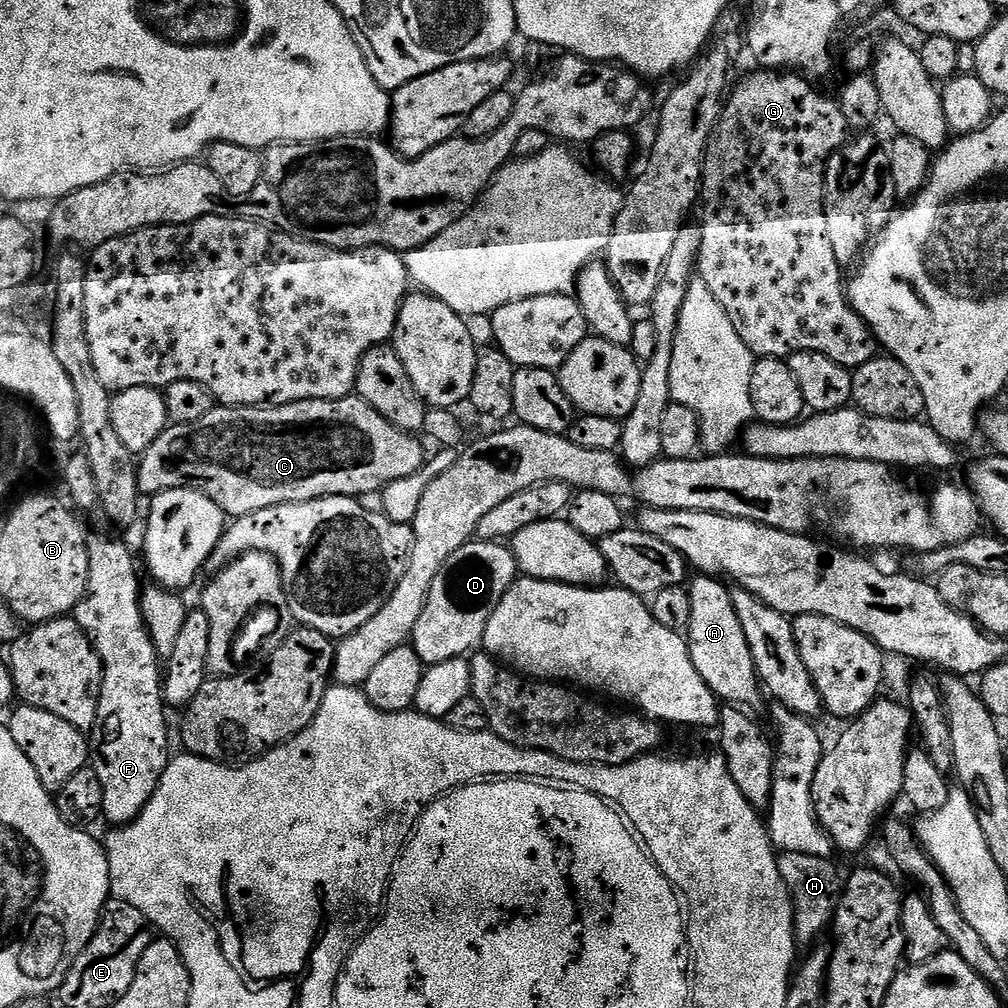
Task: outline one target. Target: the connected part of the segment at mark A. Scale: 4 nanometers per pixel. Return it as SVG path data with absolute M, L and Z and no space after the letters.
M700 574L695 578L697 580L693 579L688 588L690 626L686 633L694 670L702 674L702 682L706 682L708 689L721 701L736 706L752 706L748 704L758 703L760 692L762 696L762 685L750 654L750 642L746 642L746 630L742 630L742 622L738 622L738 614L734 610L732 593L720 585L723 583L717 577Z

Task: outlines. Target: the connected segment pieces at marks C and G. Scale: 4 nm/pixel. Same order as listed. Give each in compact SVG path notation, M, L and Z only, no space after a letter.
M353 394L343 396L341 400L303 400L293 404L283 404L277 408L271 406L261 406L258 408L226 408L223 406L213 407L202 422L194 422L190 425L172 424L165 428L163 434L154 441L148 449L139 457L136 473L138 474L138 486L141 493L155 494L174 490L175 488L193 488L206 498L210 498L224 511L225 517L235 518L244 516L247 512L257 512L266 510L266 506L278 506L279 504L297 504L298 502L310 502L311 500L321 500L323 496L351 496L353 498L365 498L371 492L379 493L390 482L406 478L410 474L421 471L426 464L424 448L416 441L415 435L401 432L395 428L385 416L378 414L374 406L367 404L365 400Z
M755 70L749 76L741 75L736 87L728 98L724 113L720 116L708 148L704 152L704 173L700 179L699 203L704 204L704 217L698 221L700 230L700 258L698 261L698 279L710 286L710 294L718 298L718 306L726 310L730 322L734 322L734 330L738 330L738 338L746 342L753 357L763 358L775 356L787 358L794 352L817 352L826 354L838 366L849 370L861 368L878 354L876 337L868 329L868 323L852 309L846 291L846 276L840 273L842 262L836 257L834 246L828 237L828 223L824 209L824 171L828 160L850 139L850 125L846 114L842 114L839 103L828 96L823 96L803 75L792 70Z

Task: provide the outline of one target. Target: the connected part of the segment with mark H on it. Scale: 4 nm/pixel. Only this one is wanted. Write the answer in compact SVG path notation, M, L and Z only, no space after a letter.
M786 851L780 852L776 860L783 884L792 900L792 921L794 922L796 943L802 948L811 947L818 942L816 941L818 936L827 926L829 929L835 919L836 908L843 891L842 876L839 876L837 868L833 864L834 860L830 858Z

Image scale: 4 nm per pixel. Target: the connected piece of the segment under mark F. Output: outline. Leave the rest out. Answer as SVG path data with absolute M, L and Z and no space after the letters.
M89 535L87 542L90 574L86 582L86 594L78 602L74 619L90 638L104 667L98 718L90 733L90 767L98 774L98 782L102 782L103 819L108 819L109 825L123 826L142 814L170 759L168 720L164 717L166 705L162 691L162 657L157 654L148 628L144 625L140 609L142 583L136 577L136 560L131 550L112 536Z

